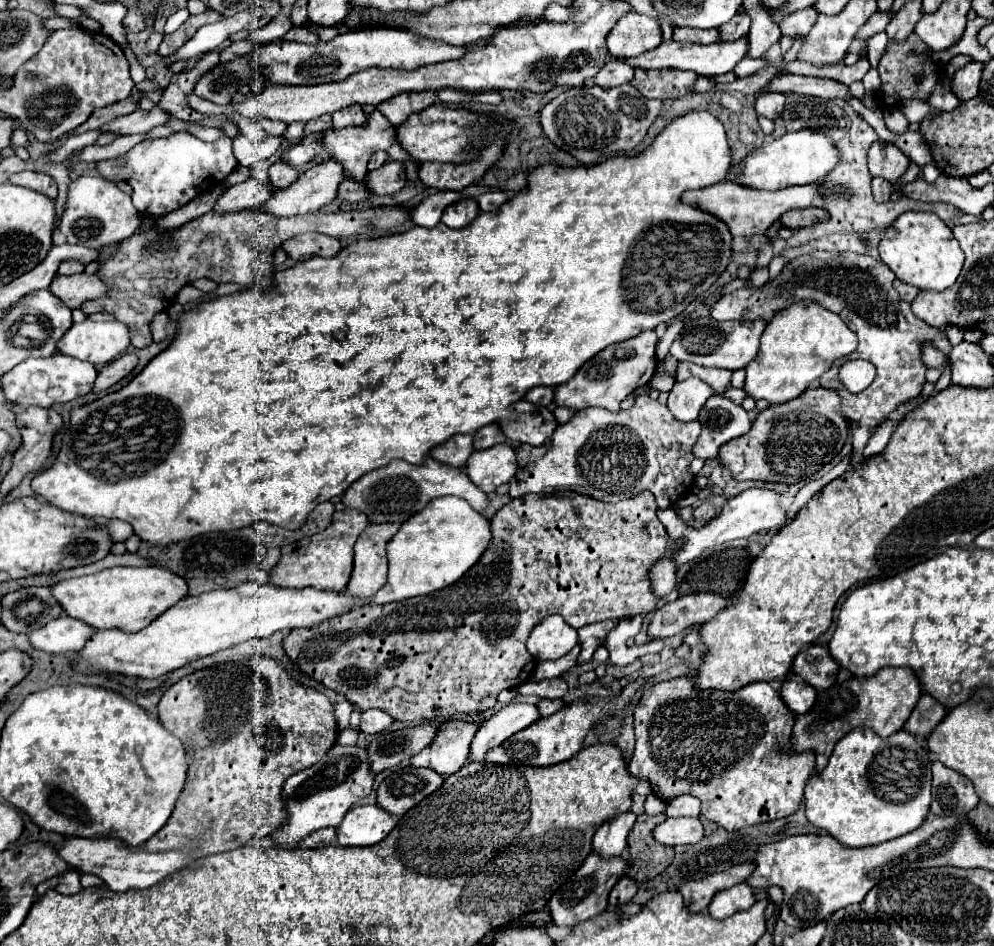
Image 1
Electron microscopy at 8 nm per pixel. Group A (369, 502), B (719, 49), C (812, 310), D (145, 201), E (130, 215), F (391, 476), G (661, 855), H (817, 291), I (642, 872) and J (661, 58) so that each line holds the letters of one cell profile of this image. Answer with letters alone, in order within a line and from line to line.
A F
B J
C
D
E
G I
H

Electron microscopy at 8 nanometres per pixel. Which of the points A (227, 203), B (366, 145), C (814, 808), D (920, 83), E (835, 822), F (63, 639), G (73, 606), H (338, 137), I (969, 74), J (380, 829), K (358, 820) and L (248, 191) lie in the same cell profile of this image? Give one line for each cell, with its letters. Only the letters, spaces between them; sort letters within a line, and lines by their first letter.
A L
B H
C E
D
F
G
I
J K

